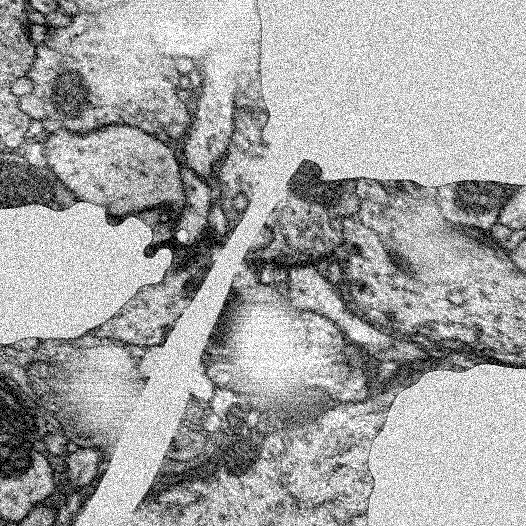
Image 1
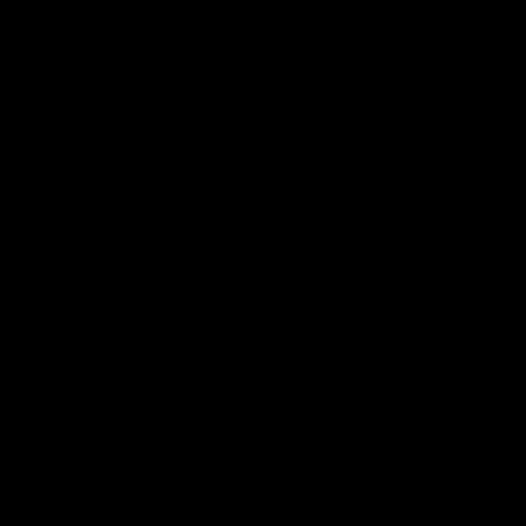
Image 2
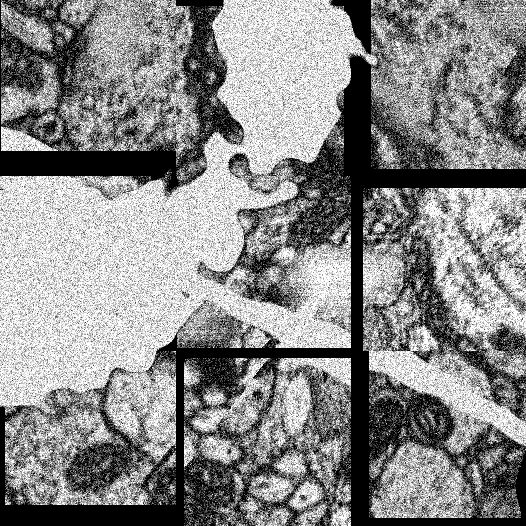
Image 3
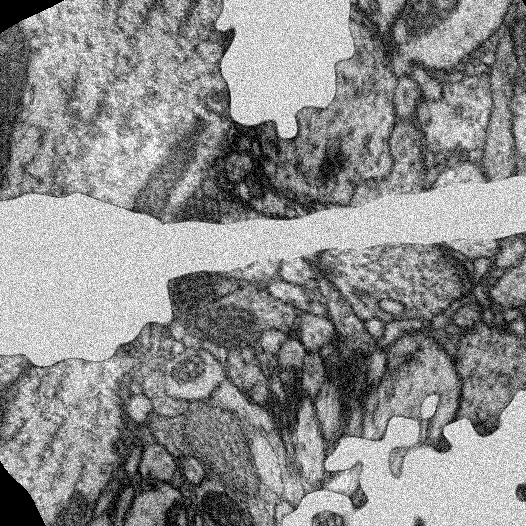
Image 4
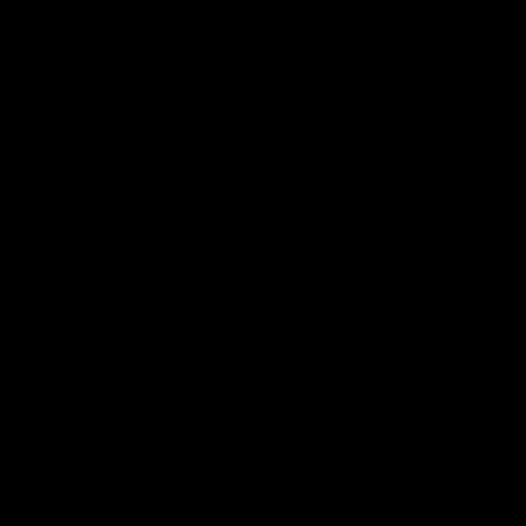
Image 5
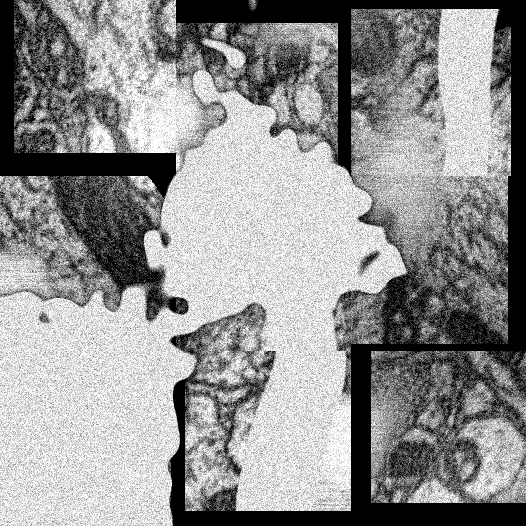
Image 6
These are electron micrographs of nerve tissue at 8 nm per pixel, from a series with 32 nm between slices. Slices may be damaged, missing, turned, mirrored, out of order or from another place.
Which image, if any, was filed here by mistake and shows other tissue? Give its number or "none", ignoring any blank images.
none

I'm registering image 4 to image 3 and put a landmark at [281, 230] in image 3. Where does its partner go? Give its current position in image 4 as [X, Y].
[260, 313]

